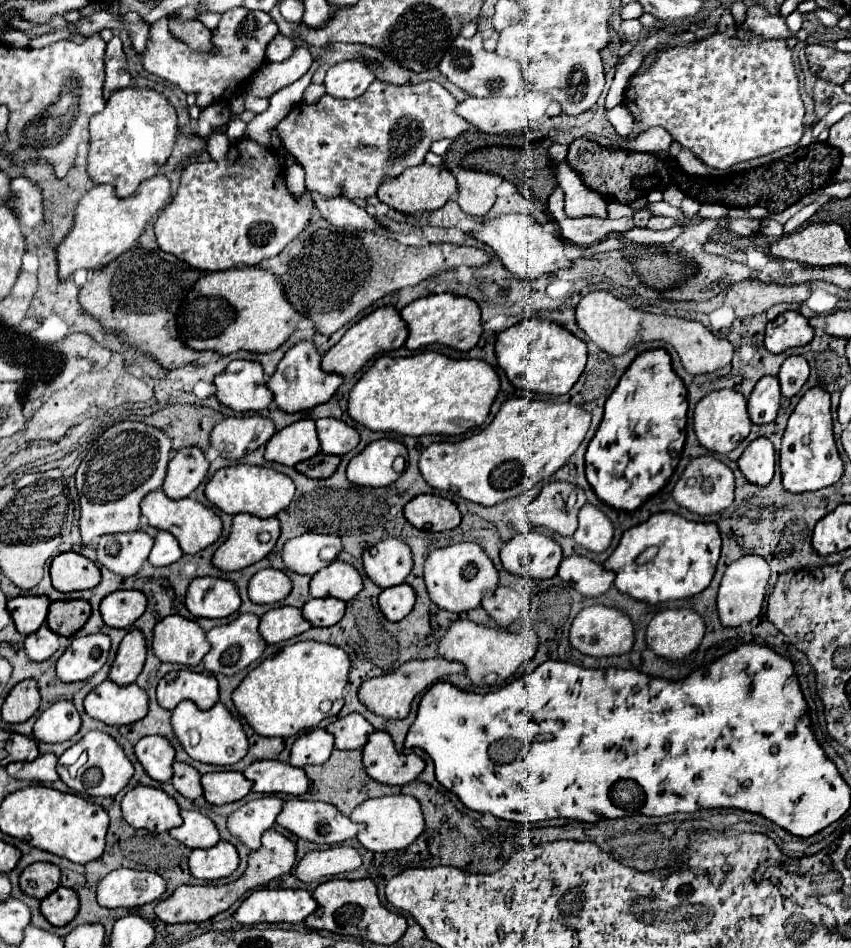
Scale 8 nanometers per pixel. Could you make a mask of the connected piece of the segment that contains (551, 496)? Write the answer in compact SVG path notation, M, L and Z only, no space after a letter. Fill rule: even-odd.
M548 482L540 490L540 494L530 502L530 508L528 508L530 522L534 526L546 526L550 530L556 530L562 536L572 536L578 528L578 510L584 504L586 504L586 496L582 488L570 482ZM572 490L578 492L578 502L572 508L558 506L556 498L562 498L566 502Z

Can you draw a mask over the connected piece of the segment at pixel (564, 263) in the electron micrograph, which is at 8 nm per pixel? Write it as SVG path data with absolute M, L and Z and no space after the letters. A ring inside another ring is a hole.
M504 214L492 220L484 220L480 230L470 232L472 238L484 242L494 250L506 270L522 280L536 280L544 272L556 272L560 268L570 268L572 262L564 254L564 242L554 228L542 226L526 214Z

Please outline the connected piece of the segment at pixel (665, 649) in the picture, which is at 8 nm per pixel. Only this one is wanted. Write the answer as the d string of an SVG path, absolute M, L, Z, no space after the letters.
M670 608L658 612L648 624L648 646L668 660L682 660L692 654L704 638L704 620L694 610Z

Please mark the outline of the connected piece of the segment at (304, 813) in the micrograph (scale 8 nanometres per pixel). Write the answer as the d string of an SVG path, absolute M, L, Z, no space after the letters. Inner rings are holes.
M302 800L286 802L276 822L296 836L316 844L338 844L356 838L356 834L366 828L366 824L354 824L332 804Z

